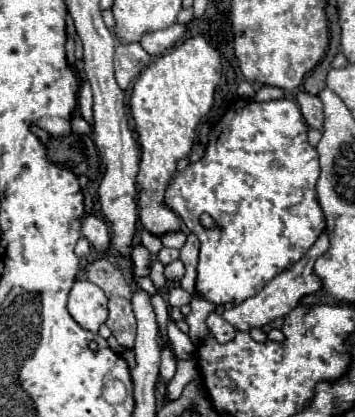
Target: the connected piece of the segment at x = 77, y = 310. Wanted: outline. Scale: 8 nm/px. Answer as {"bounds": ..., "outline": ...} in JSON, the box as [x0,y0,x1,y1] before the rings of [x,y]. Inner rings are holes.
{"bounds":[68,281,106,331],"outline":[[[76,281],[68,295],[68,313],[86,331],[98,331],[106,321],[106,295],[90,281]]]}

